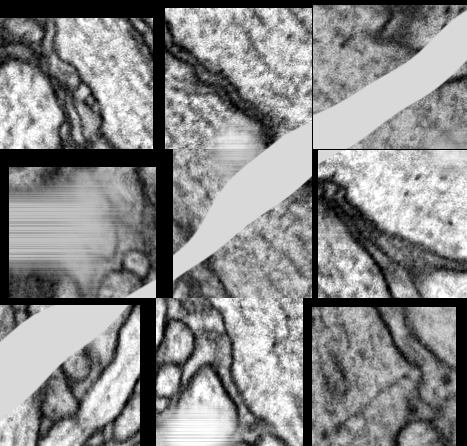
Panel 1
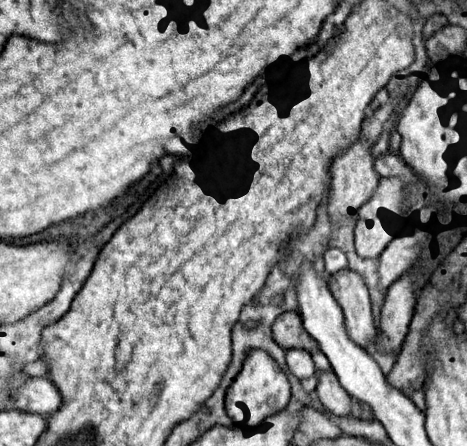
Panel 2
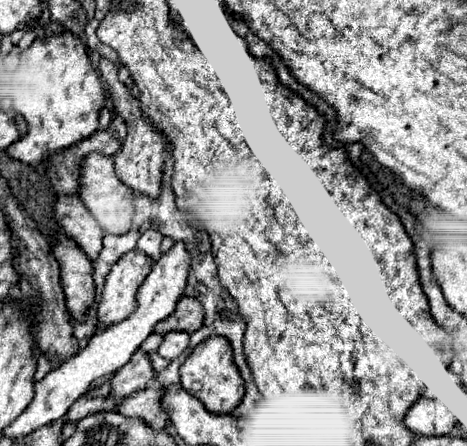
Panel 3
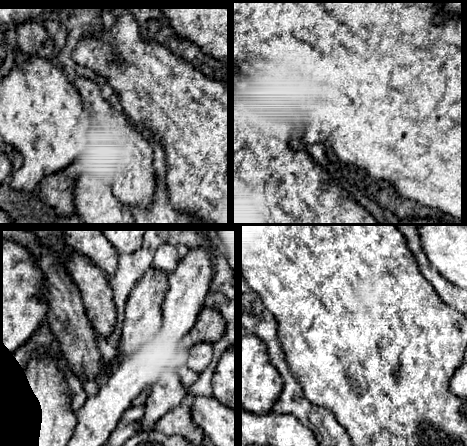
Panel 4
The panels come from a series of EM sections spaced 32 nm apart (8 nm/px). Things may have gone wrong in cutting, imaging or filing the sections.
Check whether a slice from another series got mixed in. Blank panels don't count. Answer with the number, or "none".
none

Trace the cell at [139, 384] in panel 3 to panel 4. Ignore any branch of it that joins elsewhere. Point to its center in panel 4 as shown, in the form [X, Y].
[168, 391]

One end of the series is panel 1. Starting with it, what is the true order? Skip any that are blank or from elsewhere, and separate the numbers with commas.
1, 2, 3, 4

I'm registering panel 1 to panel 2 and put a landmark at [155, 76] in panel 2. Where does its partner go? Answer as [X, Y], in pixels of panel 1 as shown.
[317, 75]

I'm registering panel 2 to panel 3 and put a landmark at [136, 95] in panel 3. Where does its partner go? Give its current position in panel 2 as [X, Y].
[366, 114]

